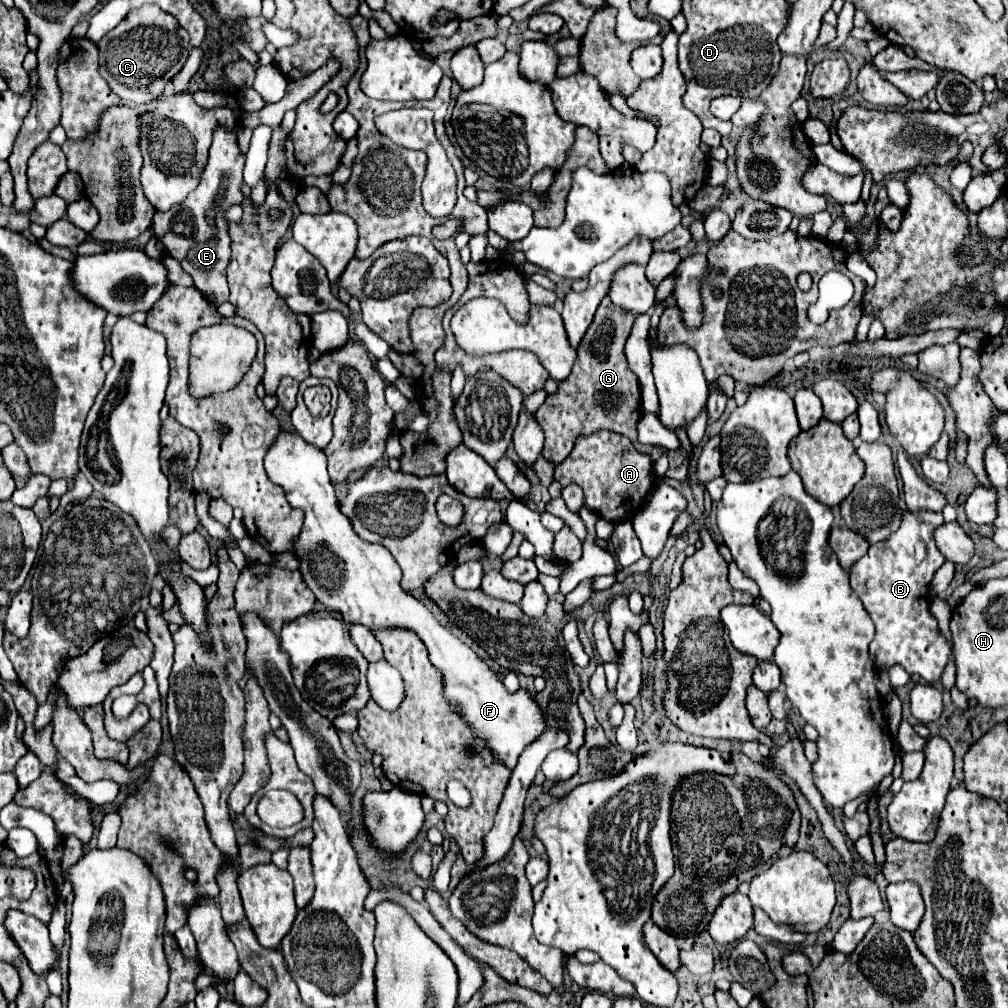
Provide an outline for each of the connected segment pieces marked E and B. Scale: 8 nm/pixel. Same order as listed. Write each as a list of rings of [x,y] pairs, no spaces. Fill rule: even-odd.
[[[217,128],[209,150],[209,164],[205,166],[201,182],[195,188],[195,192],[191,192],[191,196],[187,196],[187,200],[183,200],[181,204],[175,204],[171,210],[157,212],[153,218],[153,232],[165,246],[167,254],[179,260],[183,270],[189,272],[195,286],[203,294],[213,294],[215,306],[227,302],[229,298],[225,268],[231,256],[229,248],[231,238],[227,232],[227,220],[223,218],[223,212],[231,204],[239,204],[243,200],[243,194],[239,190],[243,182],[243,166],[245,166],[245,156],[237,146],[237,134],[231,134],[227,128]],[[209,210],[215,210],[213,224],[207,222]]]
[[[927,510],[905,512],[899,530],[893,532],[891,536],[887,536],[887,540],[883,540],[883,542],[871,544],[867,554],[863,558],[859,558],[851,566],[851,572],[849,572],[851,588],[857,592],[859,600],[863,602],[863,608],[867,610],[867,614],[871,616],[871,620],[875,622],[875,628],[877,628],[875,638],[869,646],[871,660],[875,662],[877,670],[881,670],[883,666],[891,668],[891,666],[899,664],[909,674],[919,674],[927,684],[941,682],[941,674],[943,674],[943,670],[949,662],[949,654],[951,654],[949,640],[939,632],[937,620],[929,612],[929,584],[931,584],[935,572],[945,562],[945,558],[937,550],[935,538],[933,538],[935,528],[939,528],[943,522],[945,520],[943,520],[941,512],[927,512]]]

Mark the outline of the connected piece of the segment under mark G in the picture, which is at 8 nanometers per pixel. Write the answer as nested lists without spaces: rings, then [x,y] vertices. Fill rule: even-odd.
[[[607,296],[607,300],[599,304],[595,320],[577,348],[573,372],[559,384],[555,394],[545,398],[543,406],[535,412],[535,420],[545,434],[543,458],[553,466],[561,464],[569,456],[577,436],[581,434],[611,430],[627,436],[631,442],[637,442],[637,424],[641,420],[641,412],[637,412],[641,410],[641,386],[637,376],[629,370],[623,352],[633,322],[635,314],[615,308]]]

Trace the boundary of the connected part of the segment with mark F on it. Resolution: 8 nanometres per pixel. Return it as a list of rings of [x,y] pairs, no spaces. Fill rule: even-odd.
[[[281,430],[275,444],[265,454],[265,470],[269,480],[283,488],[289,504],[293,508],[303,508],[305,512],[303,530],[293,552],[301,560],[303,580],[313,590],[317,602],[339,612],[347,624],[363,624],[371,630],[407,628],[415,632],[427,646],[431,664],[441,674],[443,696],[447,702],[457,708],[457,714],[469,724],[473,736],[485,740],[493,758],[513,770],[521,752],[547,730],[539,704],[535,704],[535,694],[525,688],[507,692],[501,678],[485,660],[443,628],[417,598],[401,588],[401,570],[391,552],[381,548],[381,544],[361,540],[349,518],[341,514],[327,474],[327,458],[323,450],[307,444],[297,434]],[[325,550],[329,552],[329,558],[321,558],[325,556]]]

